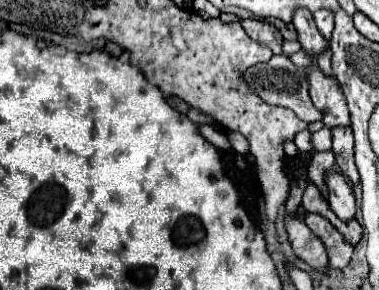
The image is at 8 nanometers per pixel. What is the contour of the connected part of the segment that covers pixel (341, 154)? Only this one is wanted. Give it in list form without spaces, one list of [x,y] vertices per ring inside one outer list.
[[[339,126],[333,130],[333,152],[335,162],[341,166],[341,172],[349,178],[349,182],[359,184],[359,172],[355,166],[355,150],[353,150],[353,132],[347,126]]]

